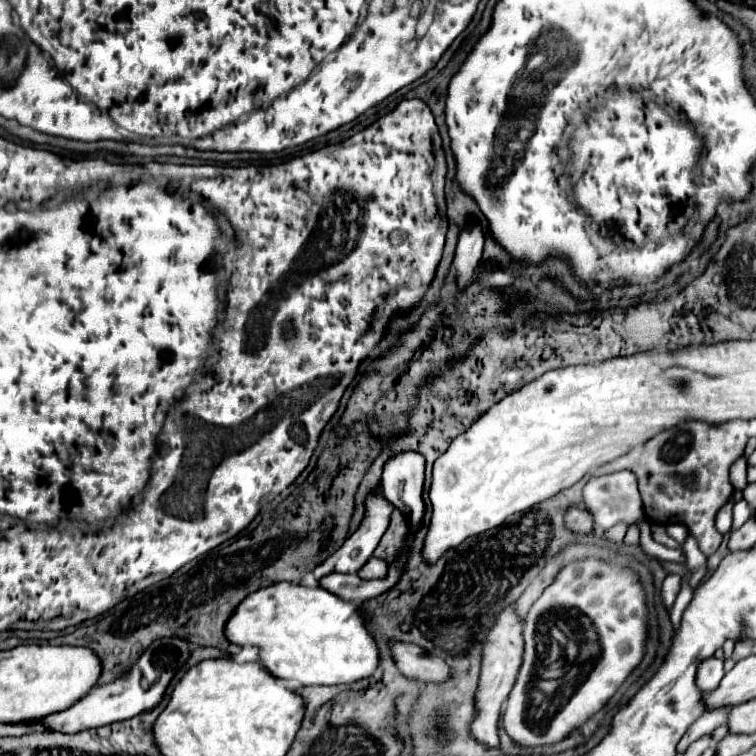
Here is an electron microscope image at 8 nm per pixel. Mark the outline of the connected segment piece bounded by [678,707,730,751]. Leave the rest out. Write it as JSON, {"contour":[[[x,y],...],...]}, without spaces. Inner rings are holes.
{"contour":[[[728,707],[728,709],[706,709],[706,711],[692,723],[692,727],[688,729],[688,733],[684,733],[684,737],[682,737],[680,743],[678,743],[678,751],[686,751],[686,747],[688,747],[692,741],[696,741],[696,739],[700,739],[702,735],[712,733],[716,727],[724,725],[724,723],[728,721],[728,711],[730,711],[730,707]]]}

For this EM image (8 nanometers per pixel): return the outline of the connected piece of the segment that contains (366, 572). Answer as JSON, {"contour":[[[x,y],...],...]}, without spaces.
{"contour":[[[372,557],[368,559],[368,563],[358,571],[360,579],[380,579],[384,577],[388,571],[388,563],[384,559],[378,559],[378,557]]]}

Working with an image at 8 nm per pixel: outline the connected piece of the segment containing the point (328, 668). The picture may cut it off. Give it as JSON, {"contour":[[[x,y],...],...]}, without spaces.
{"contour":[[[278,583],[250,593],[234,611],[226,625],[226,637],[238,645],[256,645],[262,649],[260,663],[278,679],[296,685],[342,685],[370,677],[380,663],[380,649],[368,629],[368,613],[356,605],[342,601],[322,587],[304,587],[292,583]]]}

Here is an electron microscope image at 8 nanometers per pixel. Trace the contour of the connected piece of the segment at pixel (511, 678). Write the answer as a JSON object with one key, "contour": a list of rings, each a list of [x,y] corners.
{"contour":[[[514,605],[504,609],[500,613],[500,617],[496,619],[496,623],[492,625],[492,629],[486,635],[484,641],[484,663],[482,663],[482,675],[480,675],[480,685],[478,685],[478,693],[476,693],[476,709],[478,715],[472,721],[472,735],[486,743],[488,747],[498,747],[498,715],[500,715],[500,707],[503,706],[508,693],[512,691],[512,685],[516,681],[516,673],[520,669],[520,661],[522,661],[522,651],[524,651],[524,641],[522,641],[522,627],[520,621],[514,613]]]}

